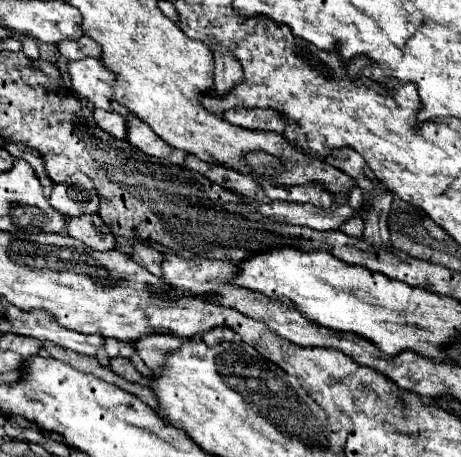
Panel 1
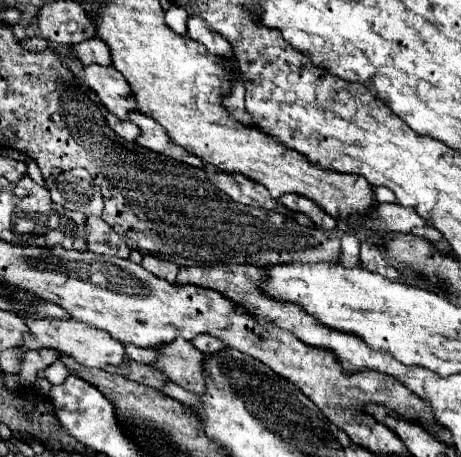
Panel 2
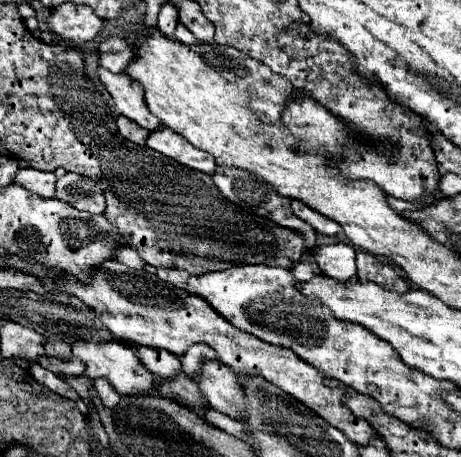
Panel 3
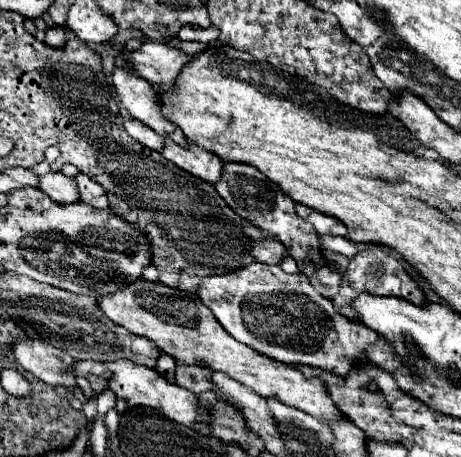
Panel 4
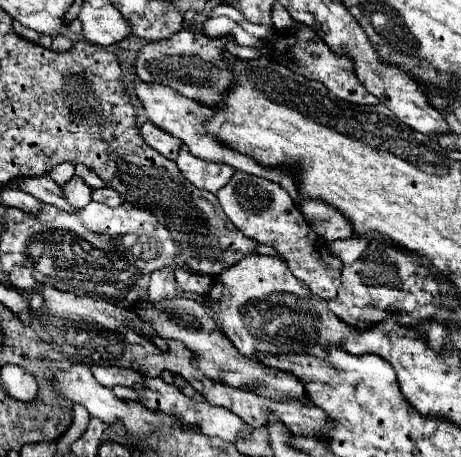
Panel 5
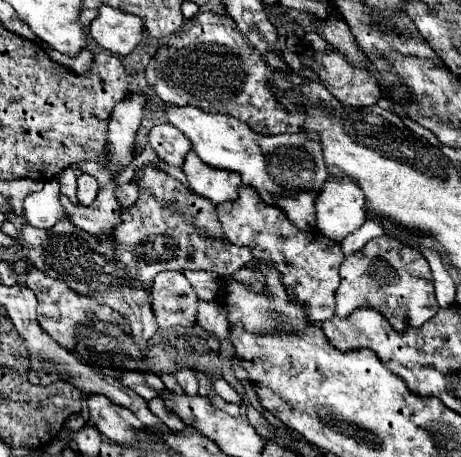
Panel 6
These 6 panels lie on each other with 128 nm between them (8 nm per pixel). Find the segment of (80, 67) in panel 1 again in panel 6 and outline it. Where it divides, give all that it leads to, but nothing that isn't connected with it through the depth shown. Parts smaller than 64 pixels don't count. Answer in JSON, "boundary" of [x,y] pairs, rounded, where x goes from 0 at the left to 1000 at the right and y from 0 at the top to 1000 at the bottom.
{"boundary":[[[360,232],[356,254],[364,271],[386,280],[416,311],[416,328],[464,368],[508,372],[525,385],[525,398],[551,407],[573,442],[599,442],[625,468],[625,481],[646,499],[677,499],[685,420],[707,398],[707,368],[694,341],[694,315],[685,298],[659,289],[573,298],[542,284],[529,267],[490,249],[456,249],[421,232]]]}

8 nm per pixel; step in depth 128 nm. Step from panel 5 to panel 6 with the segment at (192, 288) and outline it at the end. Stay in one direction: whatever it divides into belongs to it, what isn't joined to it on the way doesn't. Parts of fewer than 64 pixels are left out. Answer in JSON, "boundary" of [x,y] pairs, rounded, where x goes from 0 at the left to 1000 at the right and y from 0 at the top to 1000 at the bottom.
{"boundary":[[[399,591],[399,604],[416,621],[421,639],[430,643],[430,652],[438,652],[438,656],[460,656],[464,643],[473,639],[477,604],[469,595],[451,595],[451,591]]]}

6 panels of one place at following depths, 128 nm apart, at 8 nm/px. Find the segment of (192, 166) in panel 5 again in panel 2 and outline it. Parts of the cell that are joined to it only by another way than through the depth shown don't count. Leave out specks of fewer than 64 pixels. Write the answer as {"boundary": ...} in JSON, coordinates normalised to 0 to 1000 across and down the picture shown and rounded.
{"boundary":[[[282,245],[278,258],[286,267],[299,271],[299,280],[308,284],[308,293],[295,302],[295,315],[308,319],[308,324],[321,324],[330,333],[347,333],[356,341],[373,341],[377,350],[390,350],[399,359],[412,359],[412,363],[430,363],[438,368],[443,354],[425,341],[416,341],[412,333],[403,333],[399,324],[390,324],[386,315],[377,315],[360,289],[347,280],[347,271],[338,271],[330,258],[304,249],[304,245]]]}

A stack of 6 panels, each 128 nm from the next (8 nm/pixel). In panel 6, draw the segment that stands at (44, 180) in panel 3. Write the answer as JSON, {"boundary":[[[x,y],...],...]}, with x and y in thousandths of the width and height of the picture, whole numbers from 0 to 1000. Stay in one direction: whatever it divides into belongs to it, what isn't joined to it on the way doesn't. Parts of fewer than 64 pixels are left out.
{"boundary":[[[178,381],[169,389],[169,420],[165,420],[169,442],[178,451],[191,451],[191,446],[200,446],[208,425],[213,425],[213,398],[195,381]]]}

